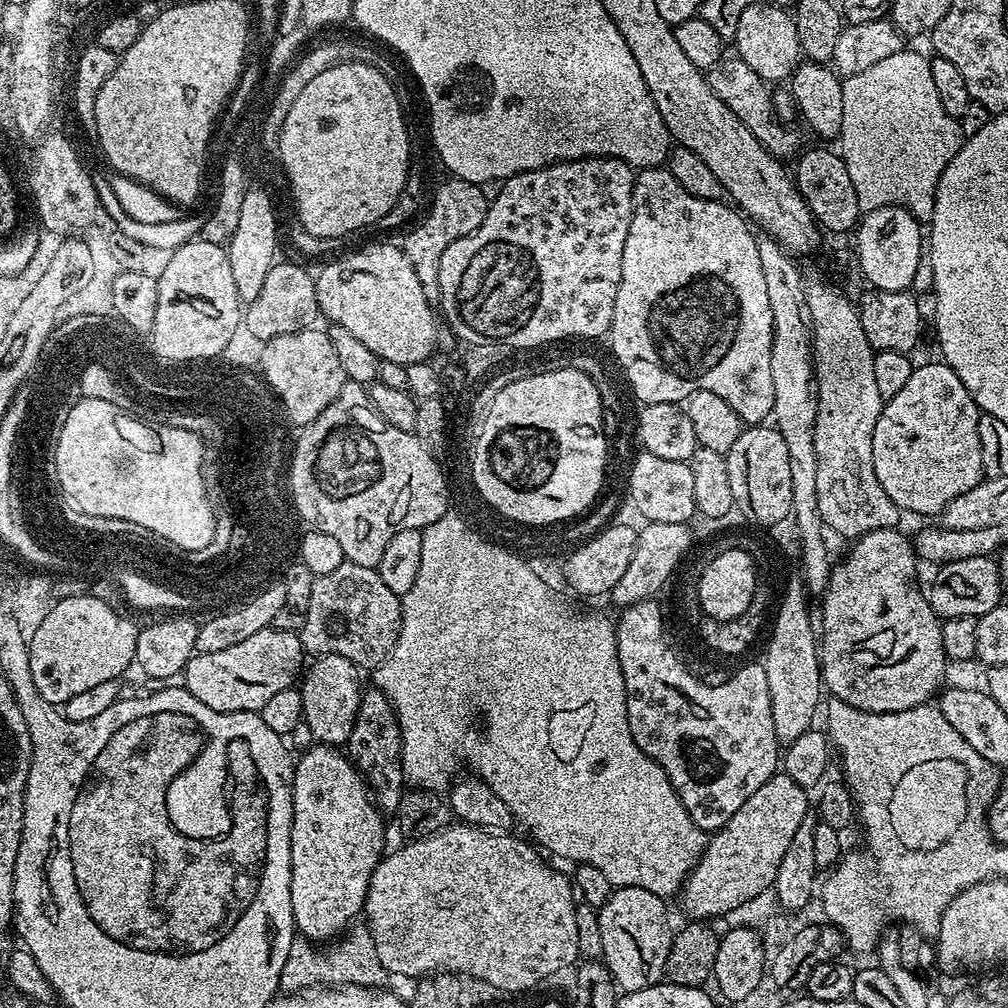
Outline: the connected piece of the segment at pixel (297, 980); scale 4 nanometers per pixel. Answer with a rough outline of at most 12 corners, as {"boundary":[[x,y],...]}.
{"boundary":[[353,921],[334,950],[293,941],[279,989],[383,987],[367,923]]}

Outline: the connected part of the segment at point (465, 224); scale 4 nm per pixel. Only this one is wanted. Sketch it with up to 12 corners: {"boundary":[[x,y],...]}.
{"boundary":[[448,178],[403,233],[426,293],[442,250],[482,226],[479,184]]}

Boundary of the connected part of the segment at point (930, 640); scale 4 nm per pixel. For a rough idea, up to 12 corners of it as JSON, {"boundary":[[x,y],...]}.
{"boundary":[[899,527],[833,563],[823,687],[867,712],[945,687],[941,621]]}

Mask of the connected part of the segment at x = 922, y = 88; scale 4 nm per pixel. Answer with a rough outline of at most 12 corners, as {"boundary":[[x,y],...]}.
{"boundary":[[927,55],[843,81],[838,151],[864,212],[932,219],[962,128]]}

